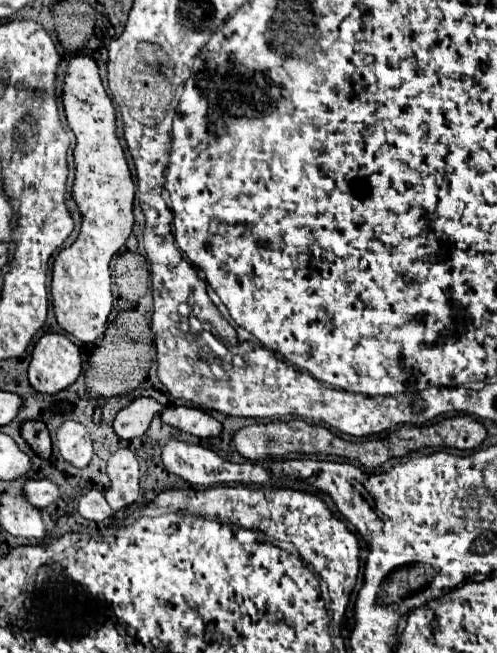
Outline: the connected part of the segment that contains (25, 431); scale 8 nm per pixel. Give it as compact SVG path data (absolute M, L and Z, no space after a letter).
M39 420L23 422L21 436L27 440L27 444L33 448L33 452L39 458L49 458L51 456L51 438L49 438L49 430L43 422L39 422Z

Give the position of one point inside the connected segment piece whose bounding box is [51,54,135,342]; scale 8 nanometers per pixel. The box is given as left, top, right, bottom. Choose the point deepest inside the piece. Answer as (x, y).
(103, 189)

